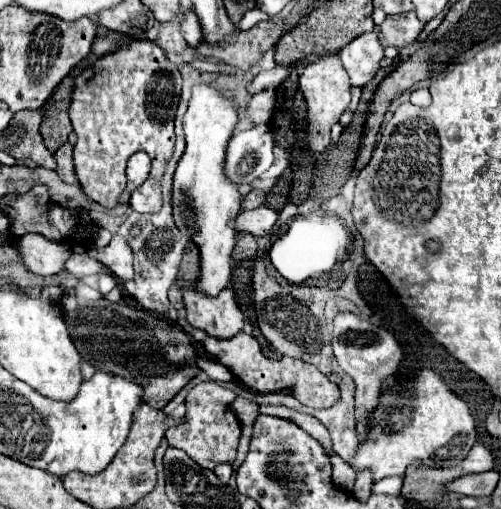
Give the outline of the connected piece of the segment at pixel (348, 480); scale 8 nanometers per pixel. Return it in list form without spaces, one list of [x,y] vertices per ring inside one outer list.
[[[335,462],[333,464],[333,482],[337,486],[341,486],[343,482],[343,488],[349,492],[353,488],[353,482],[355,482],[355,474],[353,470],[349,468],[349,464],[343,464],[343,462]]]

